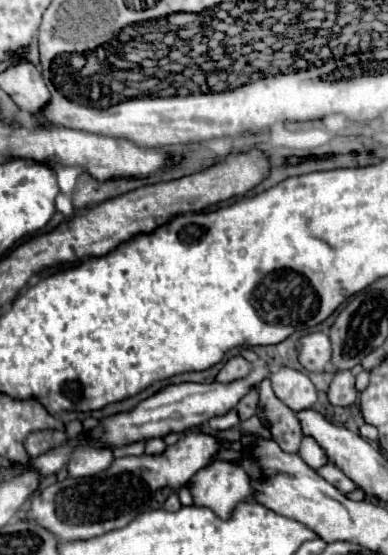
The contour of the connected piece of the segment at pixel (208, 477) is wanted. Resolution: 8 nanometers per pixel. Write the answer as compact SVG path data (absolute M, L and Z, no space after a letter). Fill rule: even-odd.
M218 461L200 469L188 489L192 491L194 505L208 507L222 519L228 519L240 501L254 499L248 473L232 461Z

